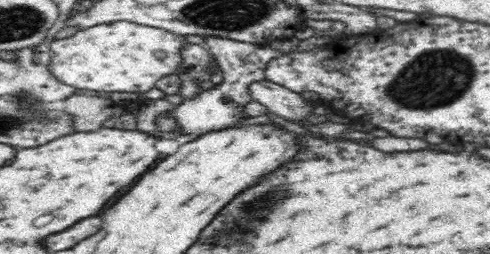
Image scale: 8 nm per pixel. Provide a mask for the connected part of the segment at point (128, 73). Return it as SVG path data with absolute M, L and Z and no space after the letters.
M117 21L78 30L72 36L49 41L50 59L47 68L63 84L73 89L93 90L93 92L147 92L155 87L163 76L175 73L181 62L181 48L189 44L184 35L175 34L161 28L151 28L142 24Z

